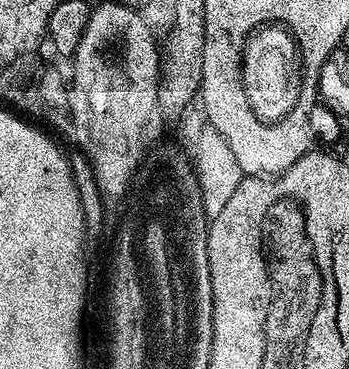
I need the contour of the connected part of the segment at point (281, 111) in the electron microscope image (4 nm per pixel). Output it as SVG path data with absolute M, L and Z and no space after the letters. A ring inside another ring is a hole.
M265 25L251 34L242 55L242 82L257 118L272 123L282 121L291 113L301 93L303 76L297 41L288 29Z

